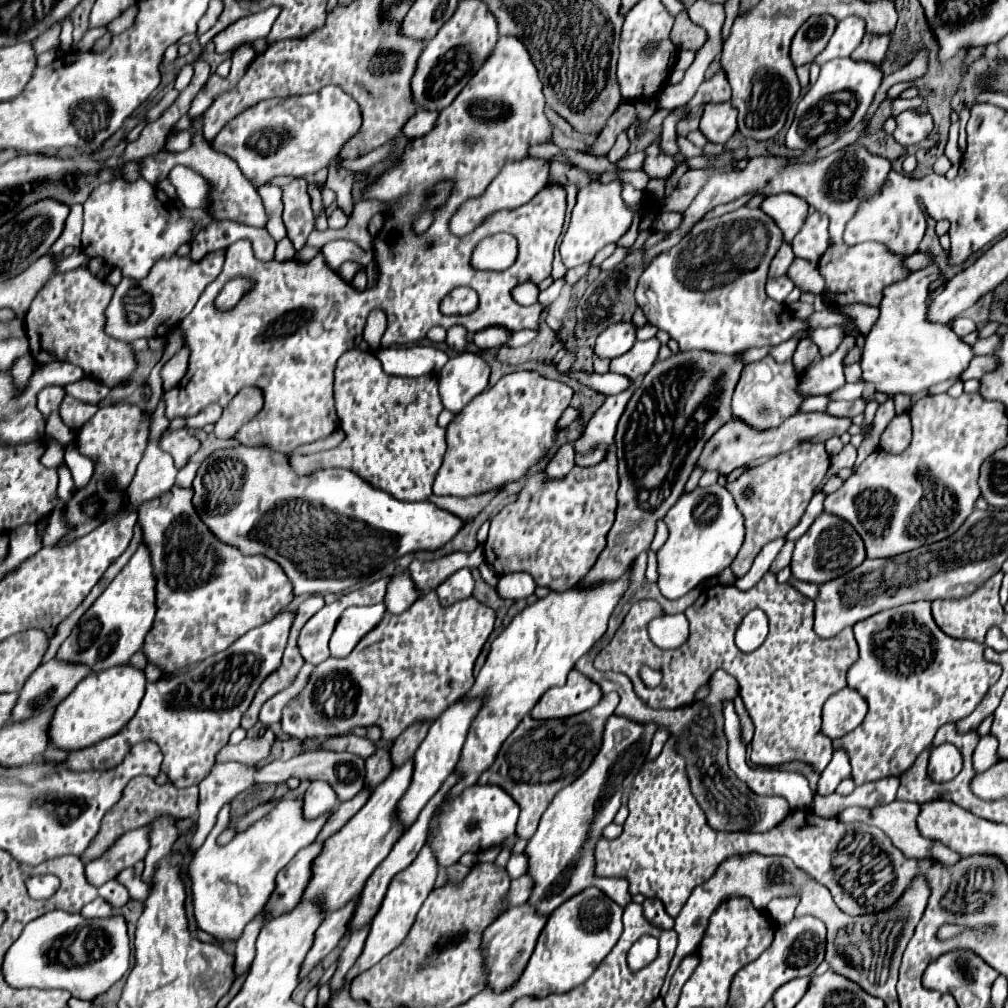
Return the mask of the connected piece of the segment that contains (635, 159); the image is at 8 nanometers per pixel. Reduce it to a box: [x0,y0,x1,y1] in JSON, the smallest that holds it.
[618,153,646,169]

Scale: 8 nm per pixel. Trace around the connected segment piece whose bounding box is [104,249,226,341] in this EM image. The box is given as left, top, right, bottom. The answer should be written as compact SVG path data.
M226 249L212 251L204 255L200 261L174 255L170 259L156 261L150 273L140 281L132 277L124 277L118 283L110 305L104 311L106 333L120 341L134 341L140 337L150 339L150 337L168 333L170 327L178 325L194 309L206 285L212 283L220 275L224 259L226 259Z

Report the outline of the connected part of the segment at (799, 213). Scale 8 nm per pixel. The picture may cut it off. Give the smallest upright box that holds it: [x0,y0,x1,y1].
[760,193,808,243]

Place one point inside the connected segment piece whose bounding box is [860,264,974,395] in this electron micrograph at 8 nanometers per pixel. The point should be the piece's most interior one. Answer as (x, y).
(904, 353)

